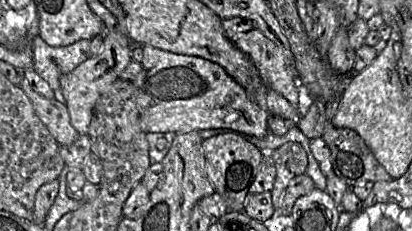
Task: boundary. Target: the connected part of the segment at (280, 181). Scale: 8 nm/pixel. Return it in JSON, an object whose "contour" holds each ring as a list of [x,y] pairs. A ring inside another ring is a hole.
{"contour":[[[287,142],[271,154],[276,165],[276,179],[270,192],[272,204],[275,210],[279,211],[290,181],[306,173],[308,155],[304,147],[297,142]]]}

